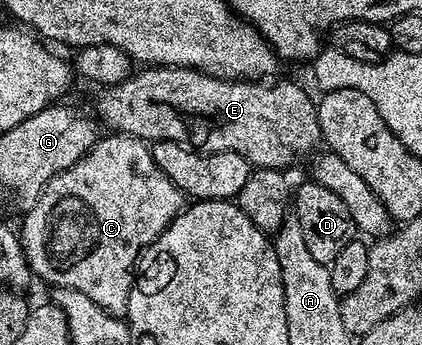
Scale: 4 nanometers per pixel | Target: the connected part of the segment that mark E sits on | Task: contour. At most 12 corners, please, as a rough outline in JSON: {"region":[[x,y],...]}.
{"region":[[144,66],[98,120],[288,170],[321,143],[288,80]]}

